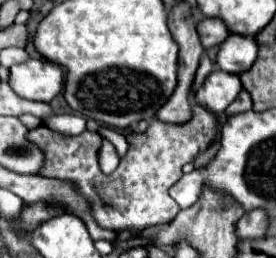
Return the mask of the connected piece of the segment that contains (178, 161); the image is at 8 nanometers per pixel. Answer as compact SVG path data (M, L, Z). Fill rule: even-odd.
M192 104L194 116L186 124L160 124L152 120L146 132L128 134L128 154L120 160L114 174L106 176L98 168L98 153L102 138L96 132L84 132L78 136L56 134L46 126L38 126L30 132L30 140L38 144L46 156L42 176L72 180L80 192L92 204L92 214L96 222L110 230L142 230L152 224L168 224L178 214L176 202L170 198L170 188L182 178L182 166L200 156L208 146L218 140L218 118L208 110Z

